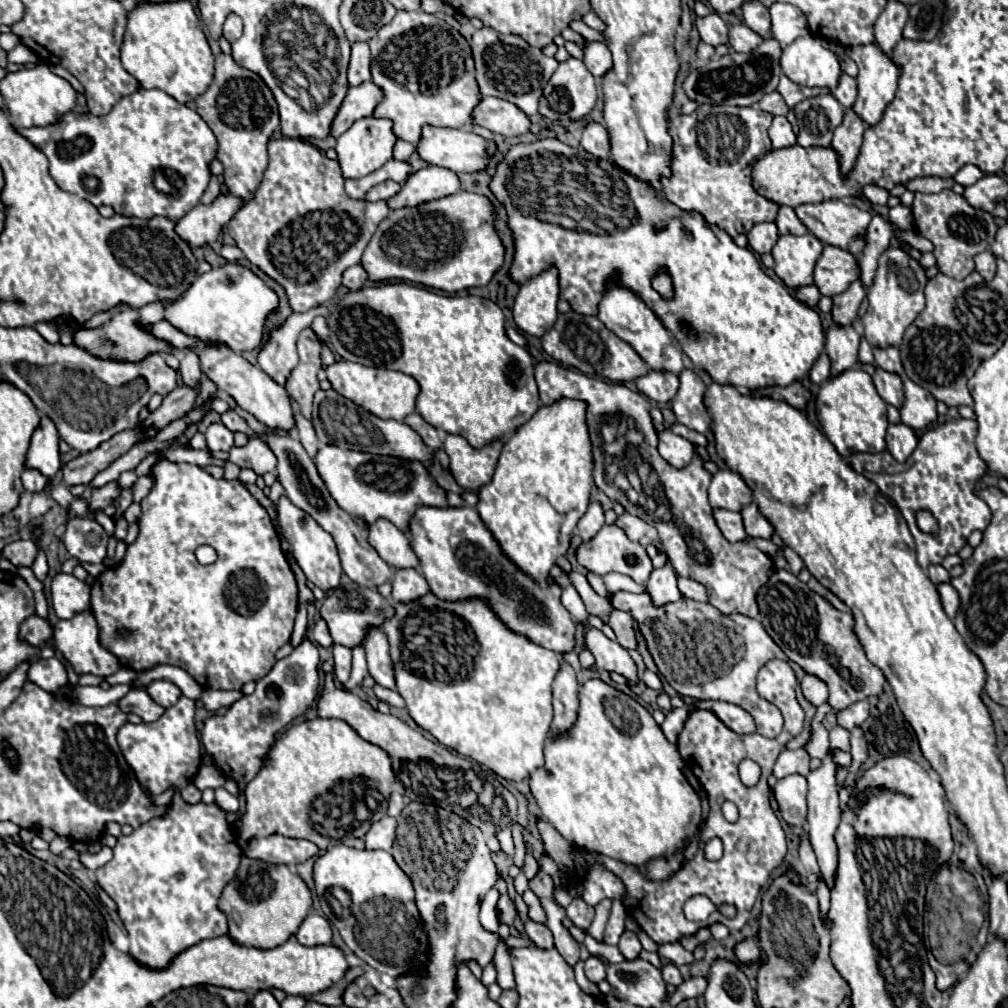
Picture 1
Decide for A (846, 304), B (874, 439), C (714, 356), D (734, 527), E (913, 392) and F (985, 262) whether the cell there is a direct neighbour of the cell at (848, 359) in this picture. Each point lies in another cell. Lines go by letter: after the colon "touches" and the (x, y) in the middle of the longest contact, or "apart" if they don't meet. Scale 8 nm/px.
A: touches (844, 325)
B: touches (842, 372)
C: touches (825, 340)
D: apart
E: apart
F: apart

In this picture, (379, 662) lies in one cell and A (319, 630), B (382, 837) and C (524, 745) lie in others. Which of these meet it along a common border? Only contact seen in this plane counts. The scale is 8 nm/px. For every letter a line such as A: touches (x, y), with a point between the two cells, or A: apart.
A: apart
B: apart
C: touches (390, 657)

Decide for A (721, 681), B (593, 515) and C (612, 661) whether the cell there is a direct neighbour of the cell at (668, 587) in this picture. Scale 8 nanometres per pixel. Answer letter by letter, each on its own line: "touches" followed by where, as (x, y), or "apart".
A: touches (663, 604)
B: apart
C: apart

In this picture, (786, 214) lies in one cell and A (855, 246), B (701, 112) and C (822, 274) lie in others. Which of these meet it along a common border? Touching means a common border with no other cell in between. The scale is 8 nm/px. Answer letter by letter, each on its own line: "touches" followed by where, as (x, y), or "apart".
A: touches (800, 219)
B: touches (777, 213)
C: apart

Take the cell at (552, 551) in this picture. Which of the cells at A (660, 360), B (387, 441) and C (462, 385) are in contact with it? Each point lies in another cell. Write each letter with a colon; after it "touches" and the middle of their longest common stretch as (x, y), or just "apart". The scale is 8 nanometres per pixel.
A: apart
B: apart
C: touches (524, 423)

